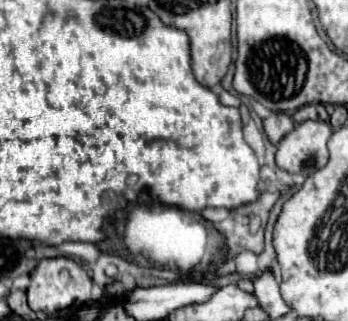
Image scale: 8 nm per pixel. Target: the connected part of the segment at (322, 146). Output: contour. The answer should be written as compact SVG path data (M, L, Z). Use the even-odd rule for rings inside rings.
M304 122L282 138L276 152L278 168L290 174L310 176L328 162L328 140L332 136L328 122Z

